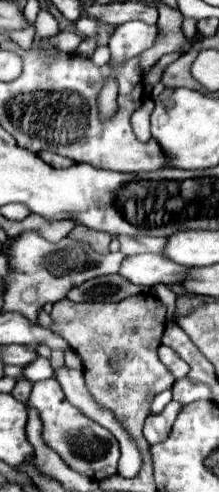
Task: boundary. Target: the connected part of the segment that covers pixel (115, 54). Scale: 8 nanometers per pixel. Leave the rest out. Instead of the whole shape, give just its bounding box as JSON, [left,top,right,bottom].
[107,22,157,68]

